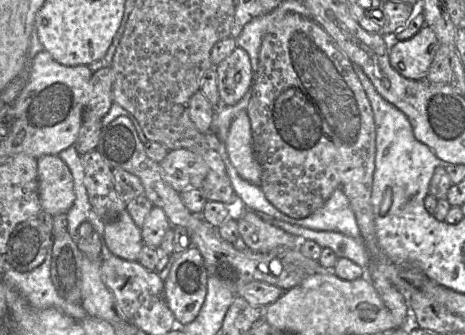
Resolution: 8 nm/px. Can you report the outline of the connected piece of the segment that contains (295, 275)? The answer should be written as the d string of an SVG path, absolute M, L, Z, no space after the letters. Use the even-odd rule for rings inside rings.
M203 219L203 223L189 231L189 235L192 245L199 249L203 257L208 276L219 280L233 293L237 294L239 289L253 281L265 282L287 291L298 286L307 277L301 267L283 261L273 254L236 250L233 244L220 236L218 228Z

